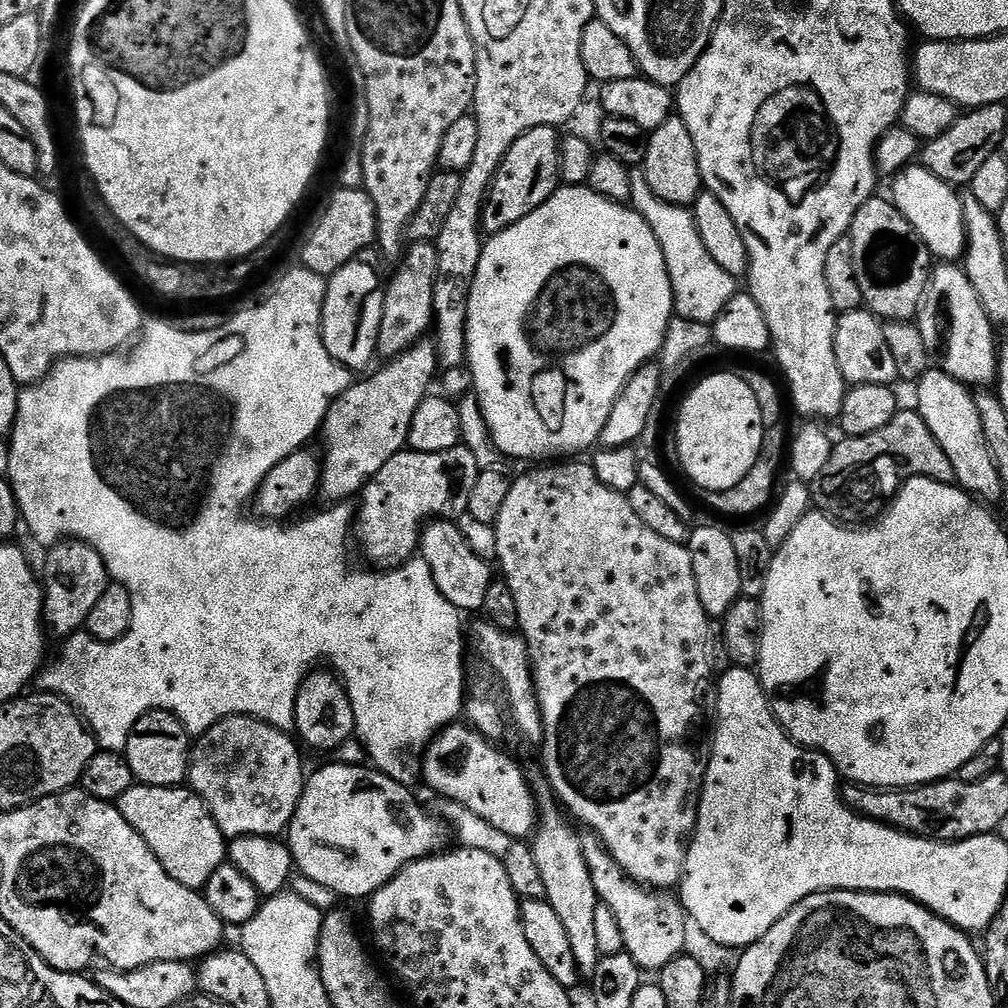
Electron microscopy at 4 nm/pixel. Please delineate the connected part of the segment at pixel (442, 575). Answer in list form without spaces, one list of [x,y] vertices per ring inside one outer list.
[[[436,518],[425,524],[420,533],[418,556],[430,566],[430,574],[434,574],[434,586],[442,590],[442,598],[450,602],[461,614],[479,613],[486,602],[486,590],[494,579],[489,561],[478,558],[470,546],[466,546],[466,538],[462,538],[459,523],[448,518]]]

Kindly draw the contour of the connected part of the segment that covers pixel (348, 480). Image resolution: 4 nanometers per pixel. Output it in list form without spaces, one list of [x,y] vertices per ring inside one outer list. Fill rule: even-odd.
[[[431,339],[419,340],[412,348],[408,348],[401,356],[393,356],[387,361],[385,368],[377,370],[373,376],[365,380],[357,379],[337,400],[332,402],[330,410],[324,418],[322,437],[324,436],[324,452],[322,451],[322,467],[320,470],[319,491],[329,496],[329,501],[344,502],[363,492],[365,486],[394,458],[394,454],[405,451],[410,422],[414,419],[414,410],[429,395],[432,379],[440,368],[440,353]]]

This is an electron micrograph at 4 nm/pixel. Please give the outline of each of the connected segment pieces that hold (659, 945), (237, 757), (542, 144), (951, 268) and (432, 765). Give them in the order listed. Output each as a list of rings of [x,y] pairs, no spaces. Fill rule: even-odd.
[[[595,834],[585,835],[580,845],[590,870],[590,879],[594,881],[594,890],[599,903],[610,906],[618,926],[622,929],[624,951],[634,958],[642,970],[665,968],[675,956],[685,951],[684,939],[688,936],[689,921],[686,919],[684,905],[671,891],[649,890],[645,885],[637,884],[614,862],[604,843]]]
[[[226,716],[195,737],[187,783],[204,799],[225,838],[279,837],[292,823],[306,783],[301,749],[295,743],[289,733],[252,716]]]
[[[543,124],[530,129],[502,158],[496,176],[492,179],[492,187],[484,199],[484,208],[480,212],[480,227],[488,236],[496,236],[502,230],[514,226],[514,222],[522,222],[526,214],[538,210],[561,187],[560,179],[560,142],[555,127]]]
[[[940,262],[933,267],[914,323],[919,326],[931,355],[940,359],[937,360],[938,367],[953,376],[959,384],[992,386],[997,383],[1000,371],[997,329],[978,298],[978,290],[974,290],[959,263]]]
[[[467,723],[449,724],[426,745],[424,780],[437,792],[437,797],[461,803],[495,829],[502,830],[513,842],[520,842],[535,833],[538,801],[529,777],[524,777],[523,770],[492,744],[495,743],[489,737]]]

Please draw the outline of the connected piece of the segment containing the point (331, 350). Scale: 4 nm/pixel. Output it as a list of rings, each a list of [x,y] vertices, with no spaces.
[[[371,255],[355,256],[342,270],[327,277],[324,290],[324,309],[320,333],[330,358],[353,370],[364,368],[372,359],[377,359],[378,330],[382,326],[385,281],[380,281],[380,272],[372,265]]]

